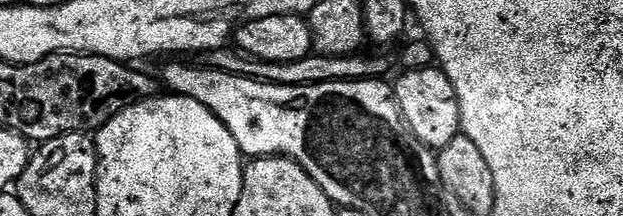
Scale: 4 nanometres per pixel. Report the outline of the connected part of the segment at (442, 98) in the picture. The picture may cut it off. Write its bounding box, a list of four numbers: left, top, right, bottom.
[395,67,463,151]

